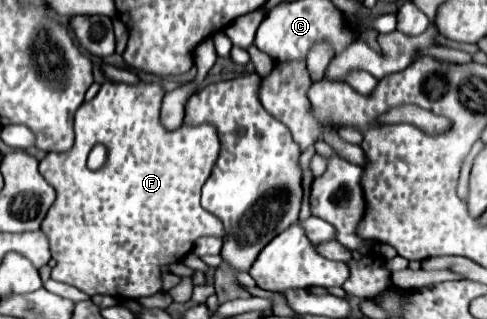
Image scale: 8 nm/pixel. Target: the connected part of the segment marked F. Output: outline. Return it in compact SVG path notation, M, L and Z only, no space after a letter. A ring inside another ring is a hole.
M105 82L101 86L101 90L97 92L97 96L89 102L89 104L81 104L81 108L75 112L75 144L71 150L67 152L49 152L41 162L39 162L39 172L43 174L43 178L55 188L57 192L57 200L53 202L53 206L49 208L41 230L45 232L47 240L49 240L49 248L51 248L51 256L57 262L55 268L51 270L51 278L57 282L65 282L71 284L75 288L79 288L85 294L109 294L118 300L135 300L143 298L143 296L153 296L157 292L163 290L163 282L161 282L161 268L173 262L179 262L185 258L185 254L191 252L193 244L203 238L203 236L215 236L215 238L225 238L225 228L221 224L221 220L217 216L213 216L211 212L207 212L199 200L201 200L201 186L205 184L205 180L211 176L211 168L217 162L217 156L221 152L221 140L219 140L219 132L213 124L197 124L197 126L187 126L181 124L177 130L167 130L161 124L161 104L165 98L165 90L159 84L151 84L151 82L137 82L137 84L123 84L123 82ZM95 144L103 144L107 148L107 160L101 166L101 170L89 170L87 168L87 156L91 152L91 148Z

